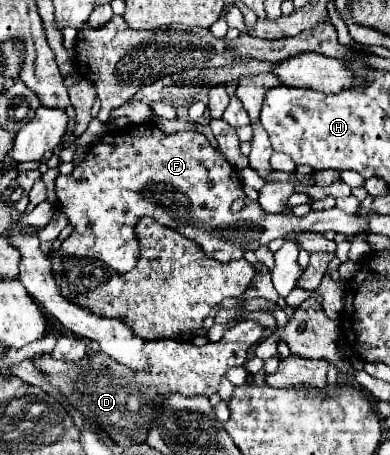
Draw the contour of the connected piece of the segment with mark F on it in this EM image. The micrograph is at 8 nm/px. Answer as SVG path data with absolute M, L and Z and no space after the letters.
M154 123L108 131L100 139L100 143L88 151L86 159L74 167L70 175L56 177L56 197L60 211L66 213L68 223L74 227L72 235L62 243L60 255L100 259L118 273L128 273L130 269L136 267L136 261L140 257L140 245L134 231L134 223L138 223L142 217L152 217L156 219L156 223L164 227L178 229L182 237L188 237L192 243L200 245L206 257L224 263L236 261L244 257L246 251L256 251L260 245L268 245L272 239L286 237L290 233L334 231L346 237L368 233L368 223L364 221L364 217L358 217L356 213L348 215L336 207L328 211L310 211L306 217L300 219L288 213L270 215L262 211L256 201L246 199L246 205L240 211L232 211L232 203L244 197L236 169L230 167L230 163L208 143L208 139L202 133L194 131L164 133Z

